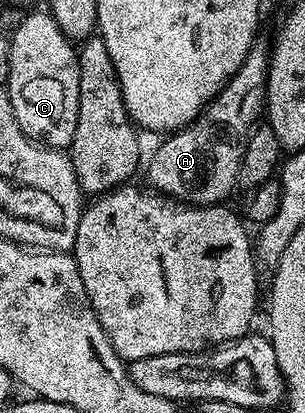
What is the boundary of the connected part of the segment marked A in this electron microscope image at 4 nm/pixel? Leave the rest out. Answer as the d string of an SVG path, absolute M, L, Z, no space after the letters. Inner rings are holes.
M253 43L242 66L207 108L185 128L165 135L152 157L147 157L149 189L188 206L216 206L227 201L224 199L240 178L244 147L266 108L270 48L260 43Z

